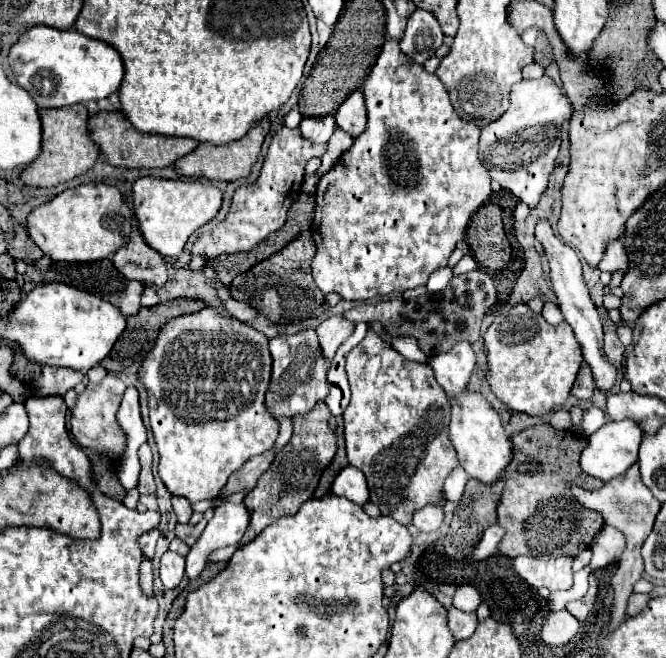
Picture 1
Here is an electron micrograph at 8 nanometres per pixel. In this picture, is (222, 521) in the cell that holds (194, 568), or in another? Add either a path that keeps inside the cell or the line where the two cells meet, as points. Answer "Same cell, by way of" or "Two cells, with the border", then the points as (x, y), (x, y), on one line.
Same cell, by way of (203, 543)

